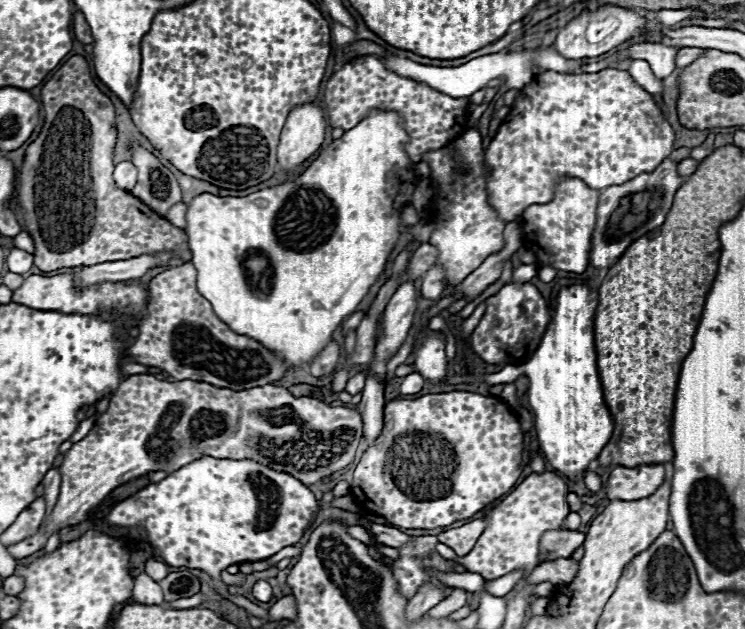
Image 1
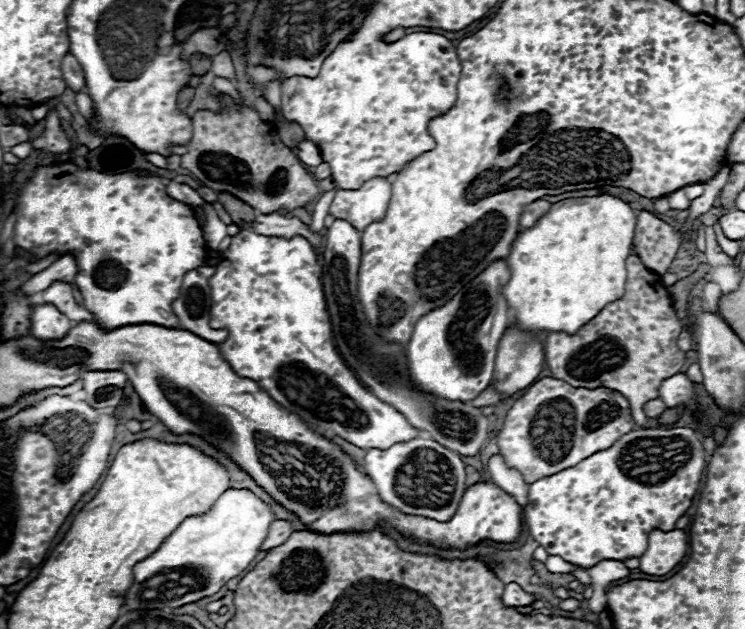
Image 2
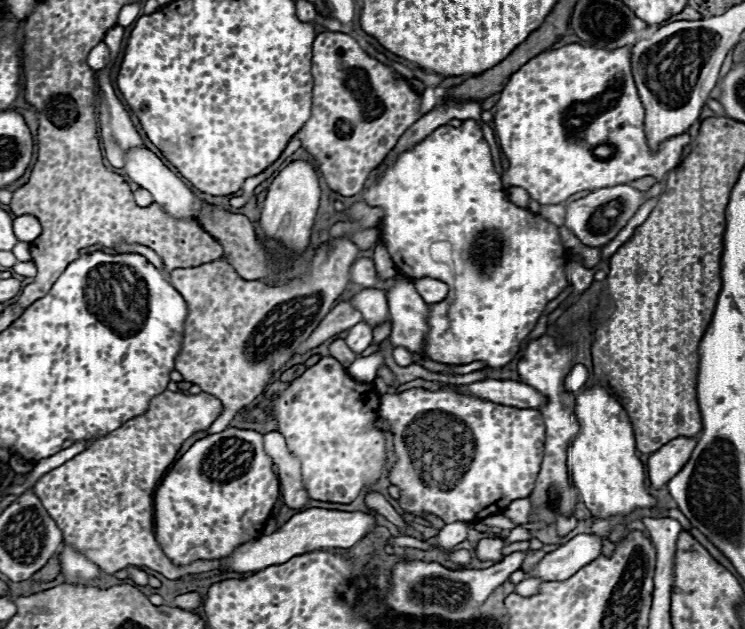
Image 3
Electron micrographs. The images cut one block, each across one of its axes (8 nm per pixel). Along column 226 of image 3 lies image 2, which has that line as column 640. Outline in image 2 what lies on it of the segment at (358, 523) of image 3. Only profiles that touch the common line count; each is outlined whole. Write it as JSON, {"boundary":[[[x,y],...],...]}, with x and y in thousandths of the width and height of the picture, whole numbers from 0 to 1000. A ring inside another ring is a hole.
{"boundary":[[[878,843],[870,852],[870,871],[859,884],[859,906],[878,916],[891,916],[907,903],[923,874],[923,852],[918,843]]]}

